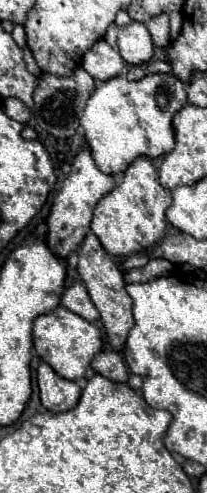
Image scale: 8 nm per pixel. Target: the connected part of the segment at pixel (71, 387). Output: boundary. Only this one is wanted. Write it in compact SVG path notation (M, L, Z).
M46 362L38 366L37 382L42 406L46 406L50 412L72 410L82 394L78 382L58 376Z

